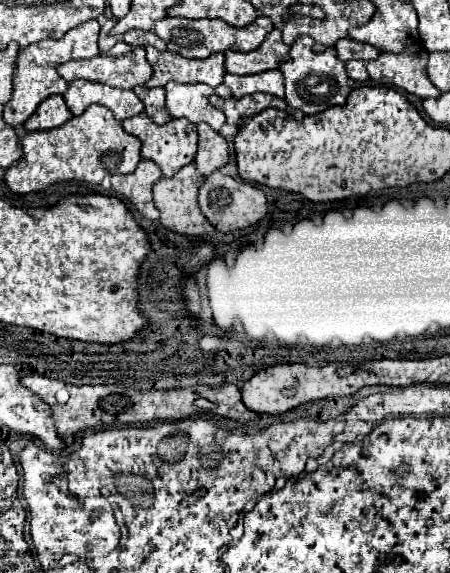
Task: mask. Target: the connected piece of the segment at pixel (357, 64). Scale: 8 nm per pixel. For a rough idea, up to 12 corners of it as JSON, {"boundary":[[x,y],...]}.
{"boundary":[[347,61],[349,79],[369,79],[363,61]]}

